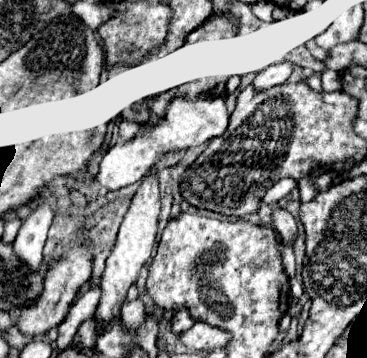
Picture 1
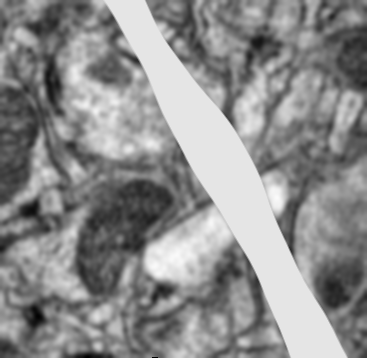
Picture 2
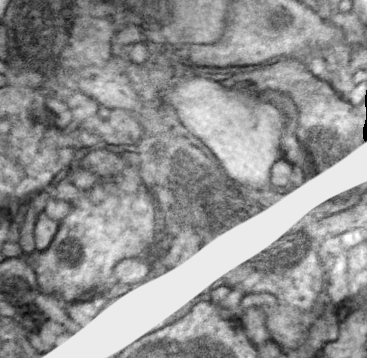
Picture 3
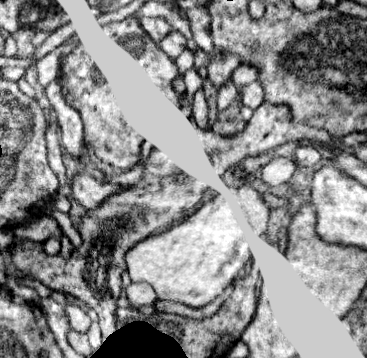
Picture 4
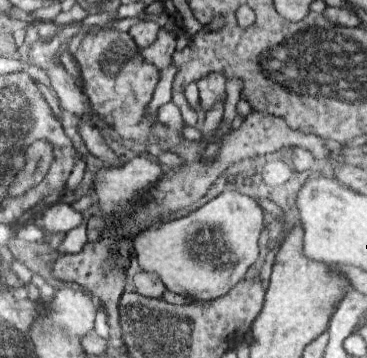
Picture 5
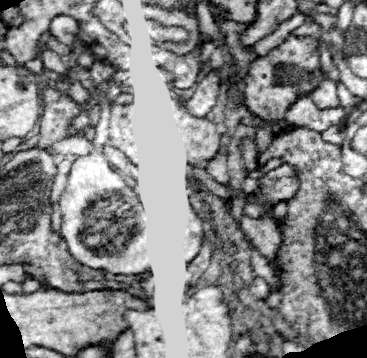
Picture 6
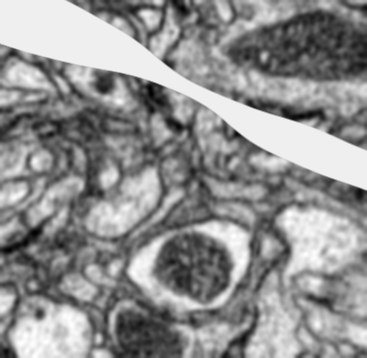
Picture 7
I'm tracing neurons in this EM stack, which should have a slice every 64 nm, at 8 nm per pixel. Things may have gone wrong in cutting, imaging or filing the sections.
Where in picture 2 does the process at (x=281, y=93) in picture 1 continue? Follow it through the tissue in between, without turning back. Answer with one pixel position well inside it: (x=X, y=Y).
(x=92, y=258)

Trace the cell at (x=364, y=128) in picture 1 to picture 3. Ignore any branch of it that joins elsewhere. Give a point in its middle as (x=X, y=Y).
(x=318, y=336)

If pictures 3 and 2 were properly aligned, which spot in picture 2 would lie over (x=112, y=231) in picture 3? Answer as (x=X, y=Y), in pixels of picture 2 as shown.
(x=111, y=116)

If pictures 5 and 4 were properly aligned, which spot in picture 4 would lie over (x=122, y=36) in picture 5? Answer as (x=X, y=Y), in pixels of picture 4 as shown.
(x=131, y=28)

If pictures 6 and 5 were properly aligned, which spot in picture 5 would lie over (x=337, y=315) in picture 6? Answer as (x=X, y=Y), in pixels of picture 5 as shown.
(x=355, y=90)

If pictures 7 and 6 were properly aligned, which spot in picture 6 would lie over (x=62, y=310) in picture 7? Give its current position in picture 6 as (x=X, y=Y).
(x=30, y=107)

